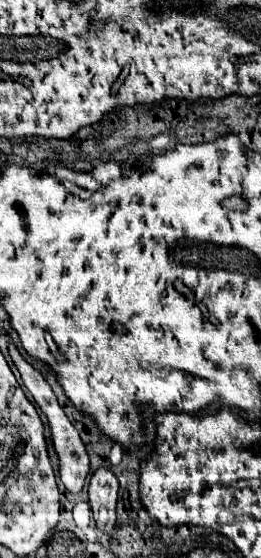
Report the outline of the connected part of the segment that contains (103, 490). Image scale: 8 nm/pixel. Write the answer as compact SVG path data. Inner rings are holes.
M99 467L89 479L89 505L93 509L97 527L103 533L109 533L115 527L115 503L117 503L117 477L111 469Z

